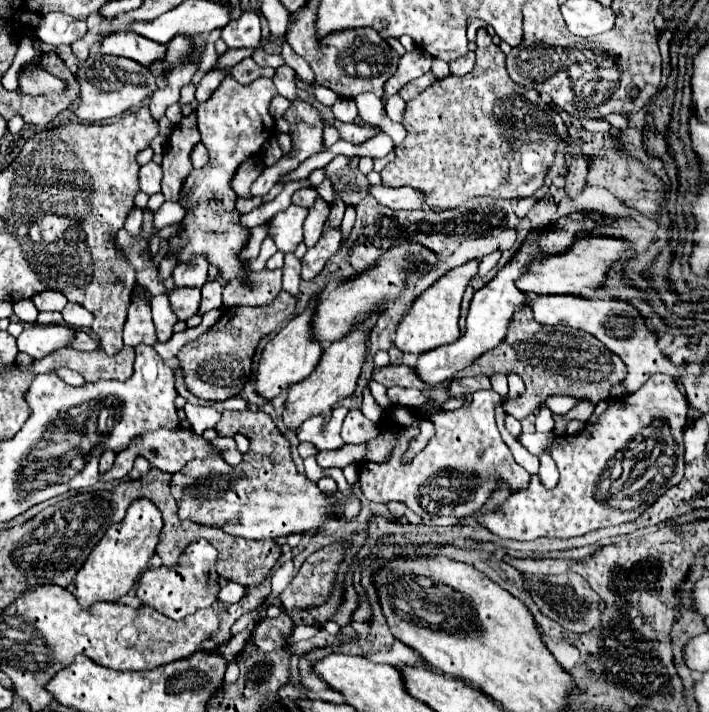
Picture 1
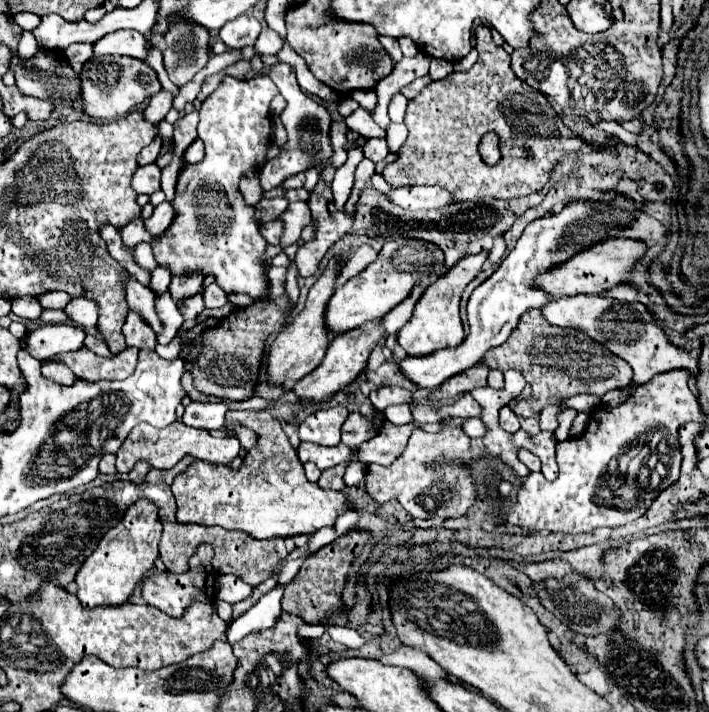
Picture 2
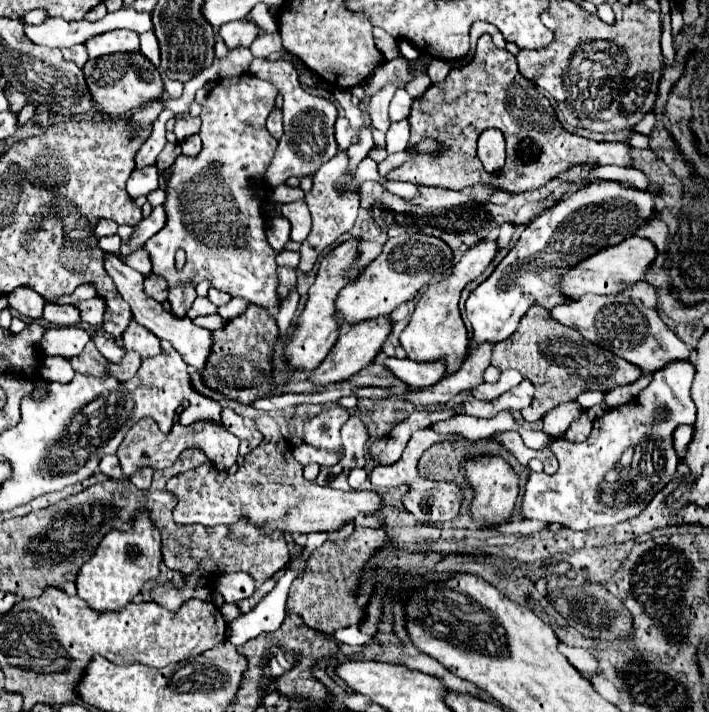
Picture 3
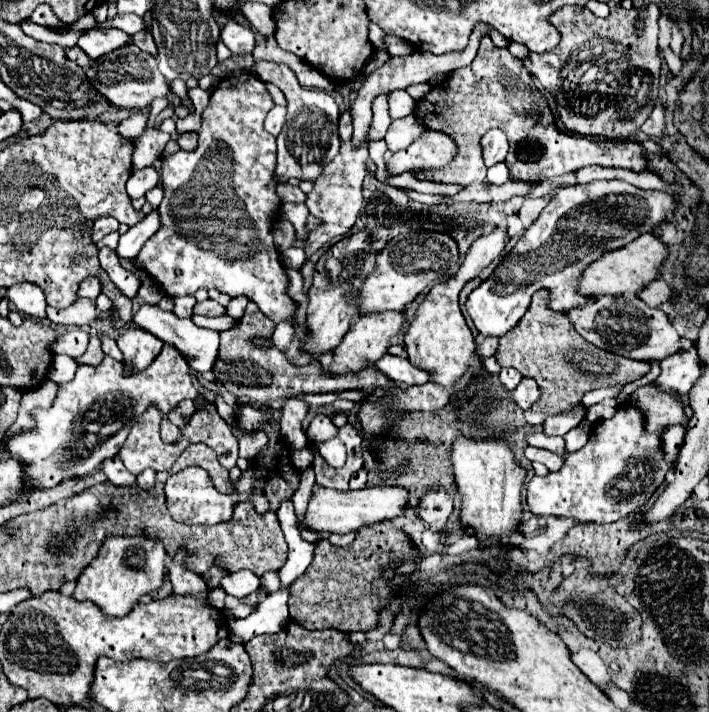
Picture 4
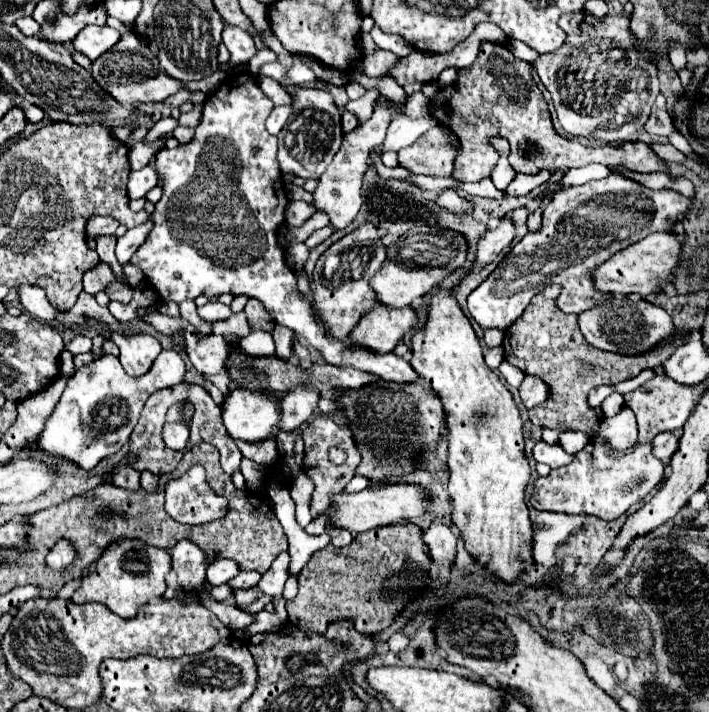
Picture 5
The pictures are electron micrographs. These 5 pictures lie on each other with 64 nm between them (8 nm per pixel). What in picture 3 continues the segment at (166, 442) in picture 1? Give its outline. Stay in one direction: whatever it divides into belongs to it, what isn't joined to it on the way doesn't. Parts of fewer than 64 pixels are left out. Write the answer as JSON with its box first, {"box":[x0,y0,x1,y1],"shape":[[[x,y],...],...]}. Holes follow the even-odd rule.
{"box":[116,418,238,476],"shape":[[[142,418],[130,428],[130,432],[126,434],[124,442],[120,444],[116,456],[120,458],[120,466],[122,466],[124,474],[132,476],[134,472],[138,472],[140,468],[146,468],[146,466],[150,466],[154,470],[170,468],[178,460],[178,456],[184,448],[202,448],[204,452],[208,452],[208,458],[220,470],[234,466],[236,458],[238,458],[238,438],[234,434],[230,434],[222,424],[214,424],[210,420],[198,420],[188,426],[175,423],[168,436],[164,436],[160,432],[156,420],[152,420],[152,418]]]}

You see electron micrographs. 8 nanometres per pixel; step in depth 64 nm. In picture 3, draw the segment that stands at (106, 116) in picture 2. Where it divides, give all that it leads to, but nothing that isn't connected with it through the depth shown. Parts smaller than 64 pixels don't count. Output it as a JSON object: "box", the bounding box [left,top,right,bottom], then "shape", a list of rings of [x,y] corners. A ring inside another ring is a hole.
{"box":[84,52,164,114],"shape":[[[116,52],[108,56],[100,56],[96,60],[88,60],[84,68],[88,90],[92,90],[92,98],[98,102],[98,110],[106,114],[130,114],[136,108],[160,98],[164,94],[164,82],[160,78],[158,68],[142,54],[142,52]]]}

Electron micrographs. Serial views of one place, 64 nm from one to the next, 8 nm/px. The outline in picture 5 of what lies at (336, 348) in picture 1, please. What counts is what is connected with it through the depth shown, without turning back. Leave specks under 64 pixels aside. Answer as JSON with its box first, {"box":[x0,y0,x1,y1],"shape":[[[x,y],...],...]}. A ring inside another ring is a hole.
{"box":[348,302,418,354],"shape":[[[376,302],[352,330],[348,344],[364,344],[374,352],[386,354],[392,352],[414,328],[418,328],[418,314],[412,306],[388,308],[386,304]]]}

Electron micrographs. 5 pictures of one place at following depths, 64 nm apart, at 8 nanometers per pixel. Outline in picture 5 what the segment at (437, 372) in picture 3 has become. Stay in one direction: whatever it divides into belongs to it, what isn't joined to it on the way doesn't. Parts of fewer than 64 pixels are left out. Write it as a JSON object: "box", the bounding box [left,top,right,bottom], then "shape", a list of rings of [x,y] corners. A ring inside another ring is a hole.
{"box":[130,74,418,382],"shape":[[[238,74],[226,76],[224,84],[218,86],[216,92],[208,96],[202,110],[202,120],[196,128],[194,140],[188,144],[180,144],[178,148],[162,148],[156,154],[156,172],[162,180],[164,194],[158,200],[154,212],[150,214],[152,230],[144,244],[134,252],[130,264],[140,268],[156,292],[160,302],[184,302],[196,300],[198,296],[206,296],[208,300],[216,300],[220,294],[230,292],[234,296],[246,294],[250,298],[258,298],[264,308],[270,312],[276,324],[284,324],[296,334],[304,336],[328,364],[334,366],[350,366],[362,372],[370,372],[388,382],[416,382],[418,376],[410,368],[406,360],[396,356],[394,352],[378,354],[366,346],[352,344],[346,346],[344,340],[336,340],[326,322],[320,320],[312,302],[304,300],[298,290],[298,280],[286,262],[286,248],[280,244],[280,228],[286,220],[288,194],[284,190],[282,172],[276,160],[276,136],[272,136],[264,122],[270,116],[274,104],[260,90],[256,76]]]}

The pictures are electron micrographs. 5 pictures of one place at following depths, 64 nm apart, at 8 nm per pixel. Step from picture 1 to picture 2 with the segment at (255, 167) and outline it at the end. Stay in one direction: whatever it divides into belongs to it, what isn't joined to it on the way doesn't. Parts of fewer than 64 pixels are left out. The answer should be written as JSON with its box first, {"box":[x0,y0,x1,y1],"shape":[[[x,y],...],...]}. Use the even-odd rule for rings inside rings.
{"box":[240,172,262,206],"shape":[[[250,172],[248,176],[244,176],[244,180],[240,180],[240,192],[242,192],[244,200],[252,206],[256,206],[262,200],[262,188],[258,182],[258,172]]]}

